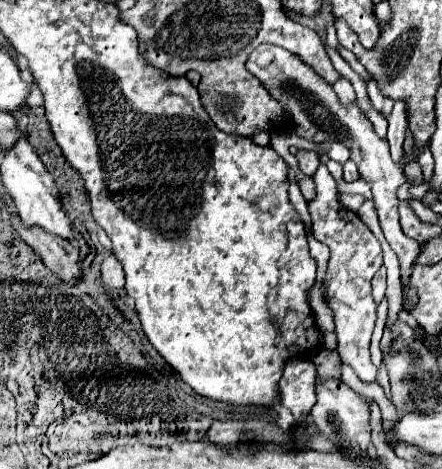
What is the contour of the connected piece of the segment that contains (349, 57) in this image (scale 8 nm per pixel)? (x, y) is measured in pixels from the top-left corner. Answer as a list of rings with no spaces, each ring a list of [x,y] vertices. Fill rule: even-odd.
[[[338,45],[337,50],[339,54],[344,58],[345,61],[355,70],[355,72],[359,73],[359,75],[365,80],[365,83],[369,81],[370,75],[365,69],[365,67],[357,60],[356,56],[350,50]]]

